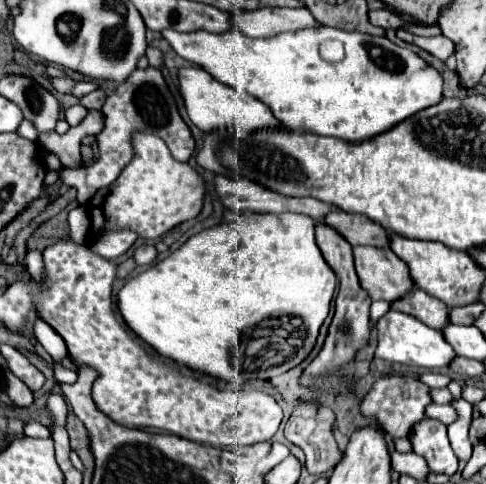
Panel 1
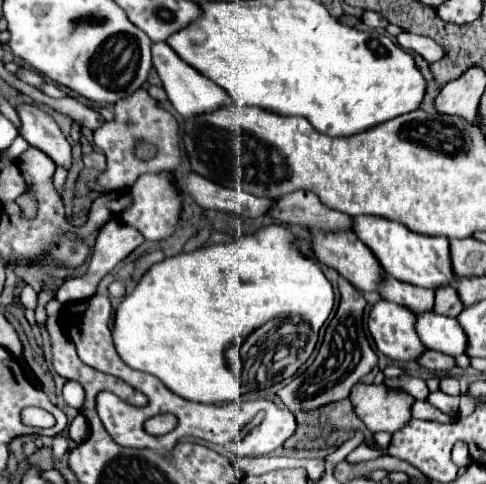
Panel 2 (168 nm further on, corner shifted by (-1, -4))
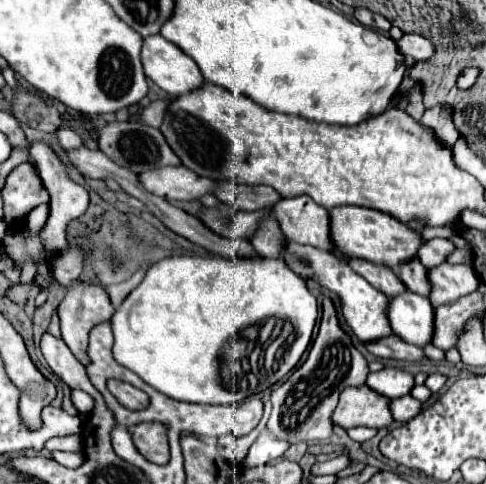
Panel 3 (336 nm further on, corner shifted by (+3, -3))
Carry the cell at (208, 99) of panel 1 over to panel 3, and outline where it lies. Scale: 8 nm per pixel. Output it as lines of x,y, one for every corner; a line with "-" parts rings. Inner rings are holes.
150,35
144,39
140,59
146,77
170,93
170,97
194,91
204,83
204,77
194,59
186,57
180,47
162,35

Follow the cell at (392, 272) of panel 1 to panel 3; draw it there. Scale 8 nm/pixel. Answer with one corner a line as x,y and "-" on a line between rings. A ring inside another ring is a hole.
308,195
280,199
274,207
274,217
280,223
282,233
294,243
314,245
342,257
330,241
328,211
308,199

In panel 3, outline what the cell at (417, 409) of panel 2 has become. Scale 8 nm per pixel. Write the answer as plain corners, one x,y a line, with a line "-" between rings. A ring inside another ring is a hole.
404,395
402,399
392,399
390,401
390,411
392,411
392,417
394,421
408,421
412,419
414,415
418,415
420,411
420,401
416,401
414,397
410,395

